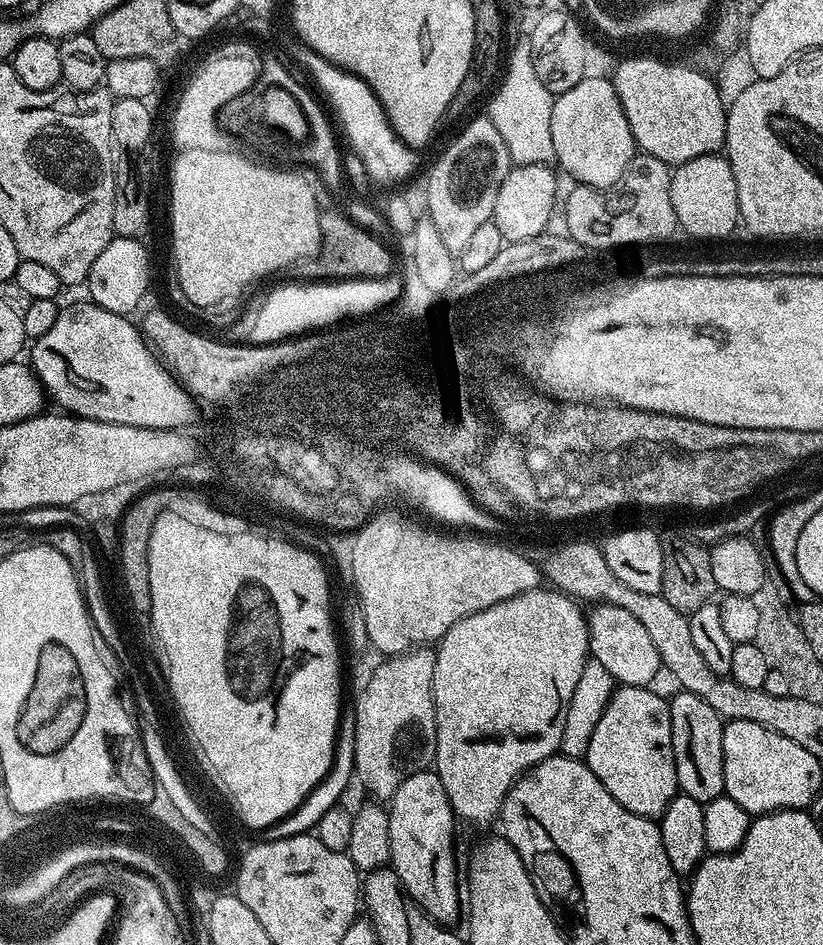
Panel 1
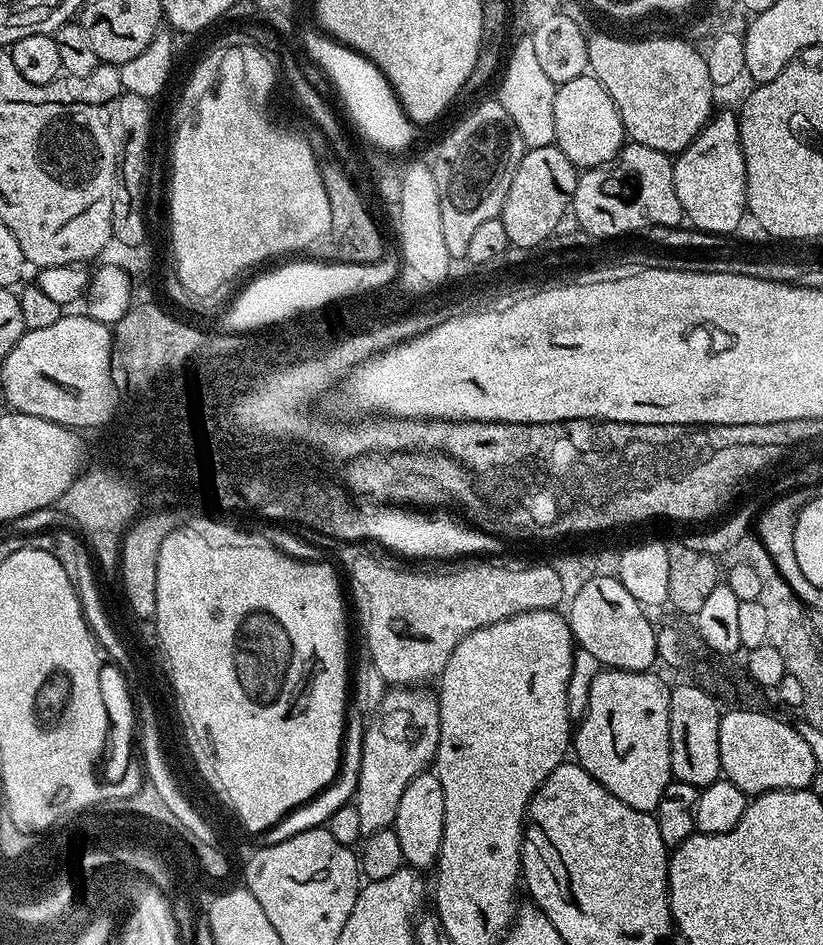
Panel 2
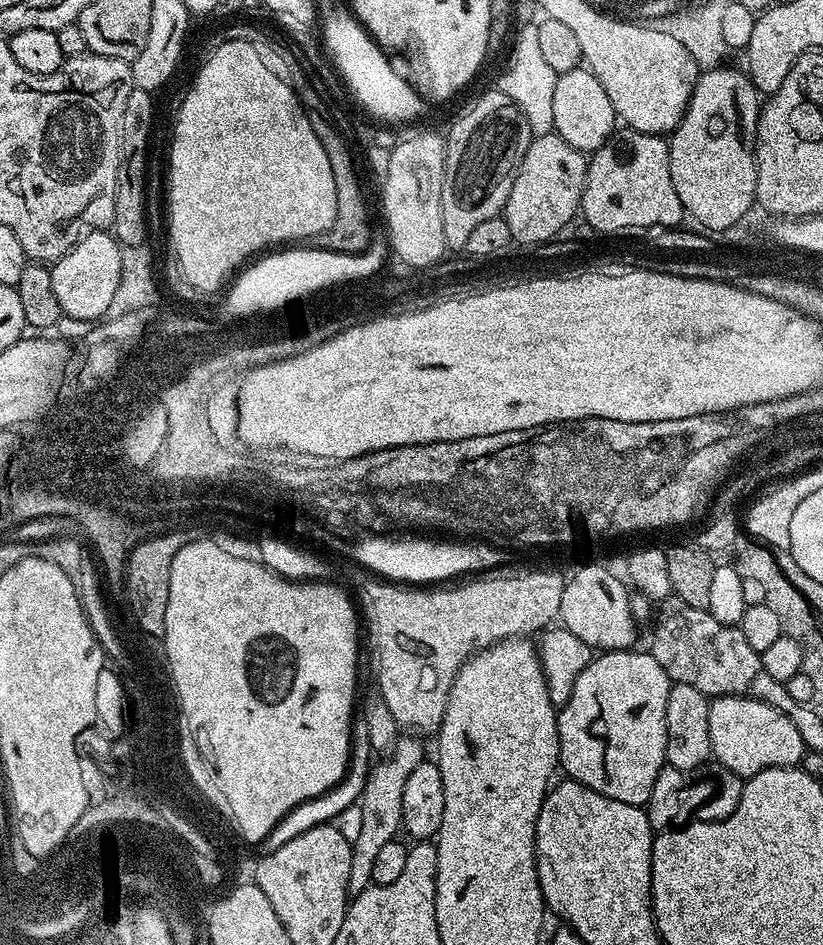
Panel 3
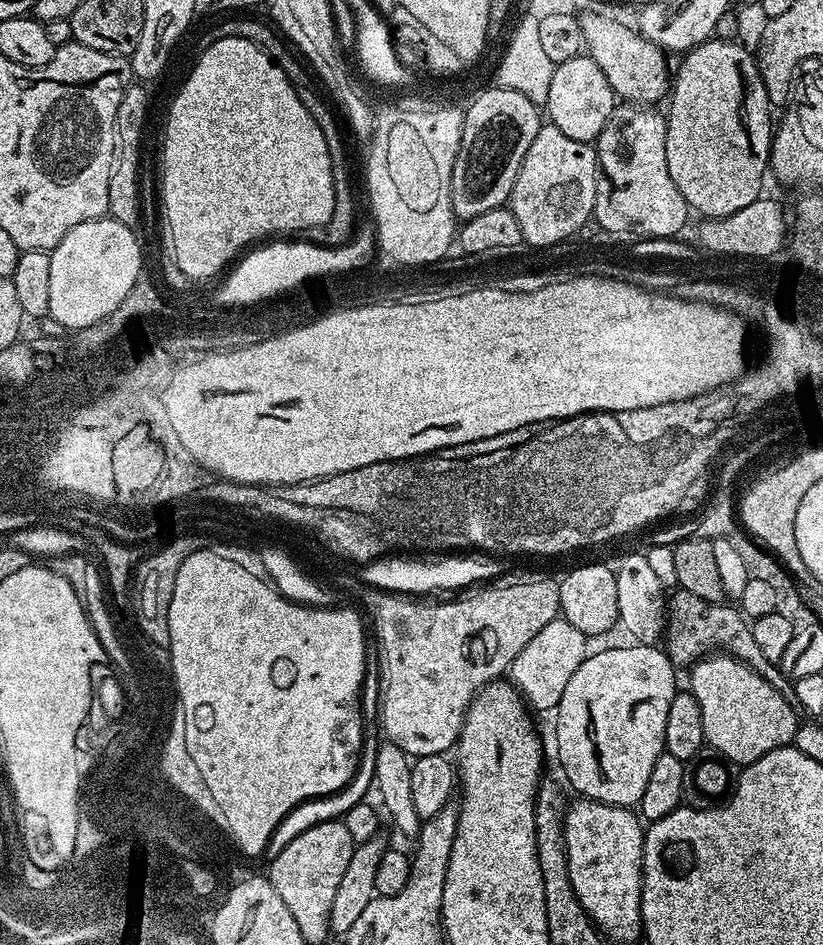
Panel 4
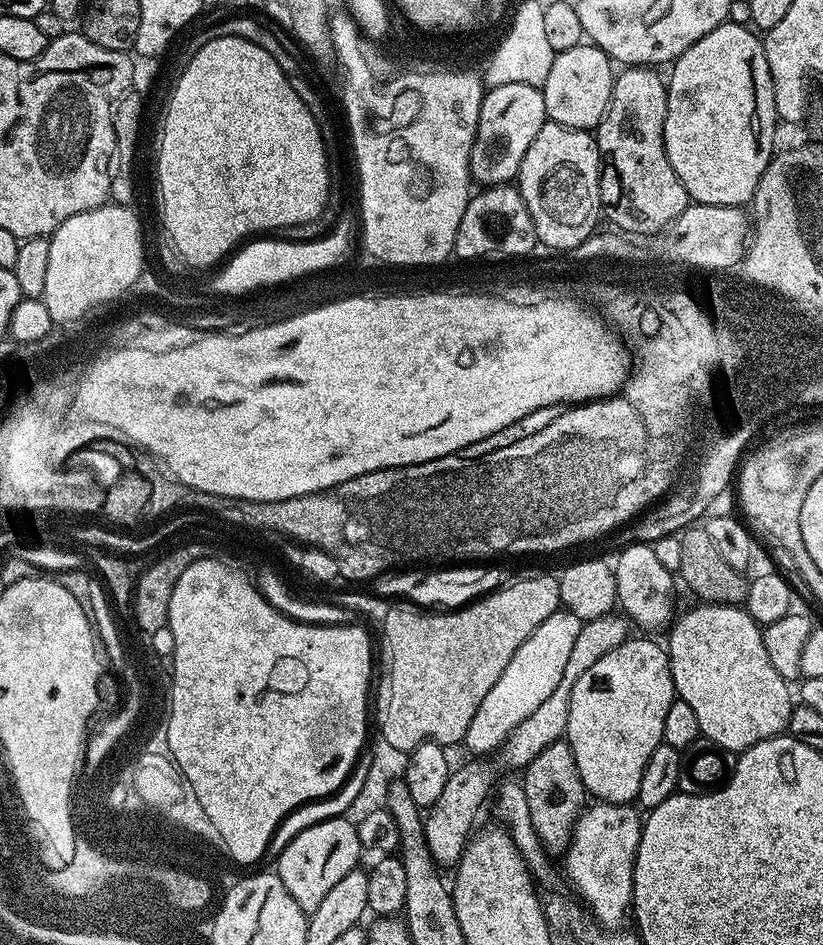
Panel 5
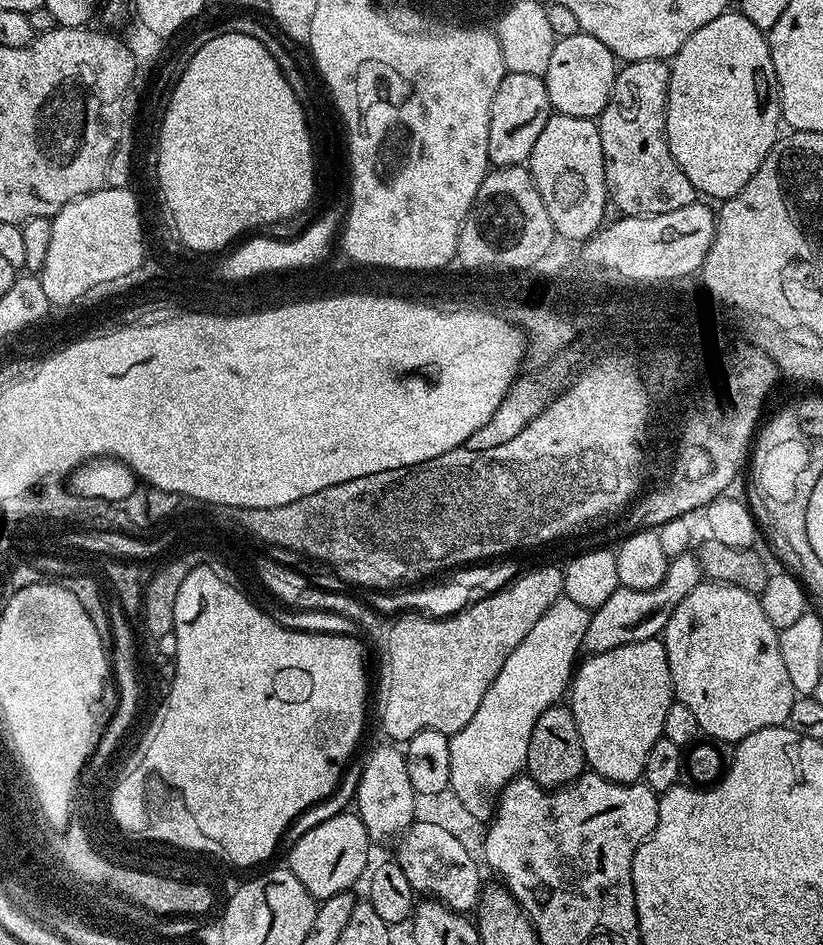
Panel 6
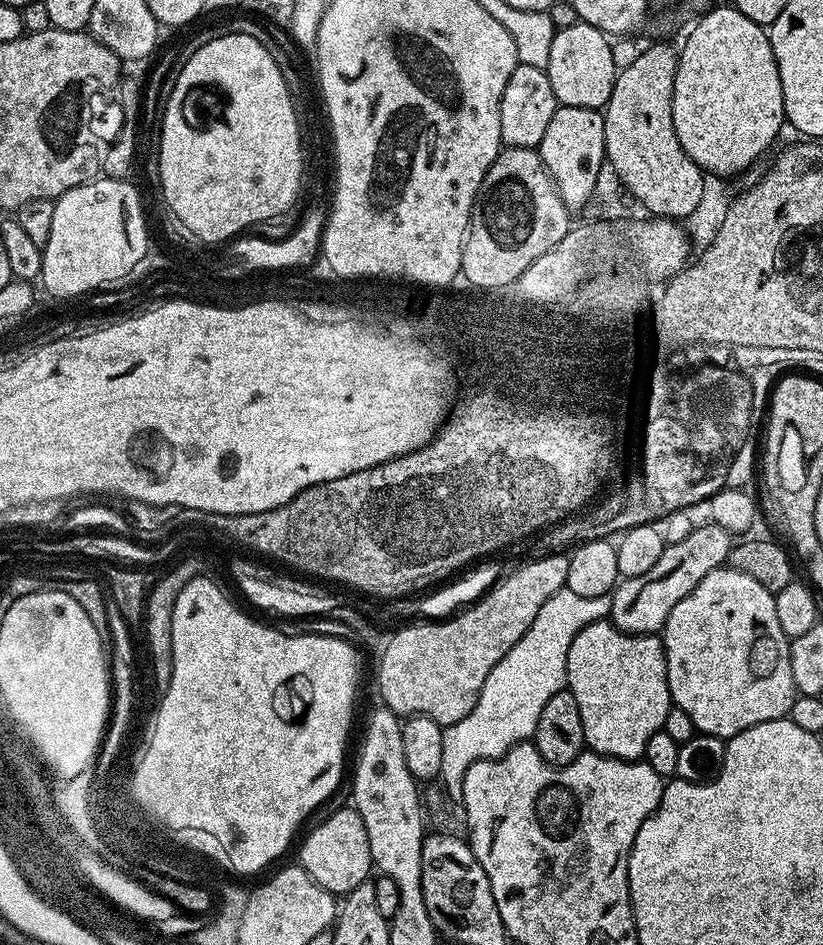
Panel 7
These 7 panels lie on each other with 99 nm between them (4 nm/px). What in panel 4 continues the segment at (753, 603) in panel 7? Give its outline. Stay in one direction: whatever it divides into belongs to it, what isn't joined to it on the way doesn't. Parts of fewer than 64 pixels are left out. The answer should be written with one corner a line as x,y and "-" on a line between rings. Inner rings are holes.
708,654
699,659
690,668
692,697
698,702
698,710
702,710
702,730
707,747
726,754
734,763
741,766
752,764
758,758
770,754
770,750
789,747
795,738
798,727
797,709
793,701
787,700
759,674
743,661
731,654

